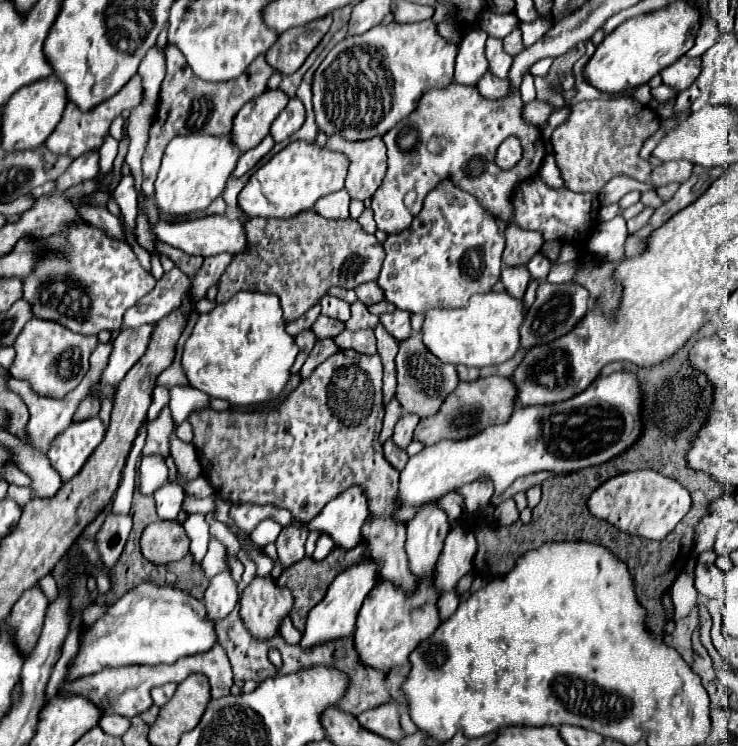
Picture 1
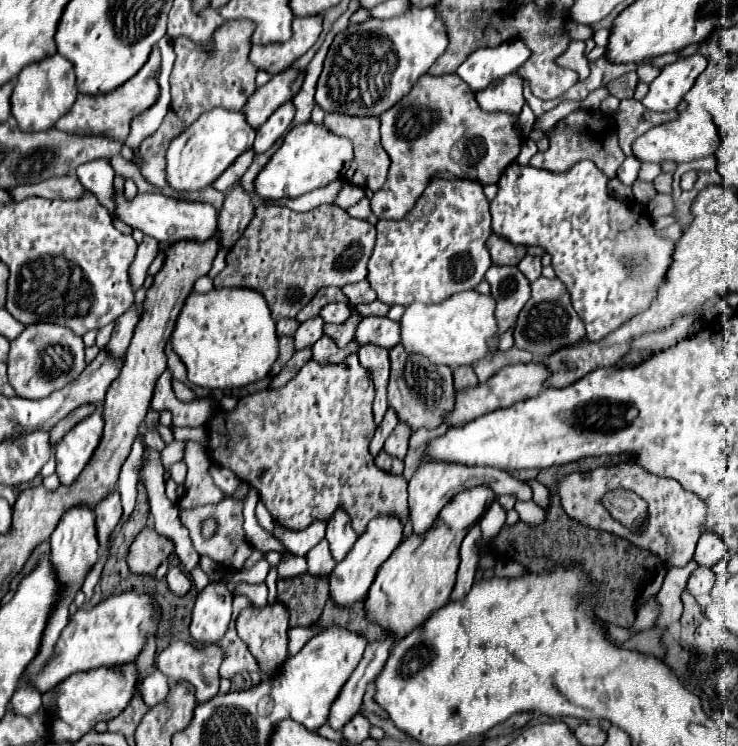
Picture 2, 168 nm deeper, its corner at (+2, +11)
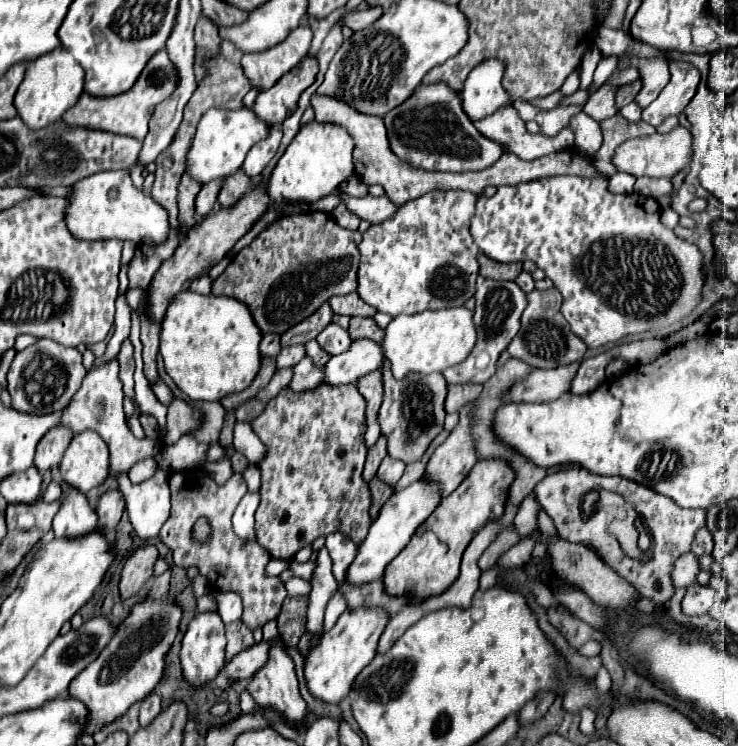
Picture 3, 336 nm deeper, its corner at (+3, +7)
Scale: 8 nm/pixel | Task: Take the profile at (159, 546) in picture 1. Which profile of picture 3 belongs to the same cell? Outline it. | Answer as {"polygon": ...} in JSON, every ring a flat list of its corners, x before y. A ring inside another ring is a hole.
{"polygon":[[154,545,140,547,126,559,124,569,122,569,122,577,120,577,122,599,136,595,144,587,144,583,152,577,156,559,158,559,158,549]]}

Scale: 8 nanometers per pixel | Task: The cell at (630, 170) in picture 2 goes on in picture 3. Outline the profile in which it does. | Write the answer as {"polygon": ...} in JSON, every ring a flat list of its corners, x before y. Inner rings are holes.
{"polygon":[[618,171,614,177,610,177,608,189,610,189,612,193,630,193,632,187,634,187,634,183,636,183,636,177,634,177,634,175]]}

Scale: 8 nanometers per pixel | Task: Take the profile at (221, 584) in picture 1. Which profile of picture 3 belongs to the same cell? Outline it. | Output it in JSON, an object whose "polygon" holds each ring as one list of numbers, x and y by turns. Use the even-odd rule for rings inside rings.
{"polygon":[[206,611,206,613,198,613,182,639,182,651,180,651,180,661,182,661,182,671,188,683,200,687,206,681,214,679,218,675,218,671,224,665,224,647,226,647,226,635,224,635,224,621,218,615,218,611]]}

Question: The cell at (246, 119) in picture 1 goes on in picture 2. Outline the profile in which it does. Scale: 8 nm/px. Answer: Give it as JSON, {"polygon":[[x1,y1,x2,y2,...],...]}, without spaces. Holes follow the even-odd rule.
{"polygon":[[291,67,279,75,273,75,267,85,259,87,245,105,247,123,253,129,257,129,275,113,275,109,279,109,283,103,291,101,295,97,295,93,301,89,303,73,305,71]]}

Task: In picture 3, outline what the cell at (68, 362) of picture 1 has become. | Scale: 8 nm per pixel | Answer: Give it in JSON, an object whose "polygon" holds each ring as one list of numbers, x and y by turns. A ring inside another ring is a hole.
{"polygon":[[38,339,34,345,18,351,8,371,8,391,12,395,12,407,24,413,52,413,64,409,72,395,82,385,86,369,82,365,82,353,76,347,64,347,54,339]]}

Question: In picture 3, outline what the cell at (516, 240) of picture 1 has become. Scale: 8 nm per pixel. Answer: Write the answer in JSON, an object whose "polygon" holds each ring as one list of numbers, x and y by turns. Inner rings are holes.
{"polygon":[[478,253,478,263,480,263,480,275,490,277,490,279,516,279,516,275,522,271,522,263,498,263,490,261,484,253]]}

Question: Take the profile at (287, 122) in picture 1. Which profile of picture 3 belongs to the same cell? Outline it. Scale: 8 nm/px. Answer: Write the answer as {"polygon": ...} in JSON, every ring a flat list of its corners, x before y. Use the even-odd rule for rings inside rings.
{"polygon":[[270,127,268,137,264,141,258,141,258,145,254,145,254,149,250,149,250,153,246,155,246,161,242,167,248,177,262,173,262,169,268,165,268,161,276,155,280,141,282,141,282,129]]}

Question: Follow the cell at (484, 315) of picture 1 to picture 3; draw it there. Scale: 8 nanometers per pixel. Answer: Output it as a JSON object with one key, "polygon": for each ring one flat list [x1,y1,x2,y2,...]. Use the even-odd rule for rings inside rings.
{"polygon":[[450,307,438,311,424,311,418,315,398,315,386,327,386,337,382,341,384,355,392,363,392,373,402,379,408,371,434,373,444,371,450,365,462,363,478,341,478,331,474,327,472,311,466,307]]}

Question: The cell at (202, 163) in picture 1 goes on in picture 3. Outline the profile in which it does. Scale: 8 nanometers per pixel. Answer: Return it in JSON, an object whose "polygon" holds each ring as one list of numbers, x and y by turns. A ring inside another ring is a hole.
{"polygon":[[210,109,200,119,194,141,188,149,186,173,202,185,218,177,228,177,230,173,236,173,242,167,252,145,262,141,266,133,268,133,268,125,260,121,250,109,240,109,240,111]]}

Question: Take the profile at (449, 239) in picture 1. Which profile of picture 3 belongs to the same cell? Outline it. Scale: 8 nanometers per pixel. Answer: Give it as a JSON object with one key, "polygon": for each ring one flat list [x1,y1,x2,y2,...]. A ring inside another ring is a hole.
{"polygon":[[432,191,414,201,404,203,396,215,384,223,372,225,360,243,360,269,358,269,358,295,380,313,414,315,426,309,444,309,464,305,476,293,478,279,478,245,470,235,470,217,478,195,470,191]]}

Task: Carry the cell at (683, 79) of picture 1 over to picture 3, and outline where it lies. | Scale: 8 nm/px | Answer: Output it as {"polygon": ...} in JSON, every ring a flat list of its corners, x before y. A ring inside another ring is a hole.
{"polygon":[[686,61,670,63,670,83,660,95,642,111,642,121,658,127,666,117,680,115,688,101,694,97,700,83,700,71]]}

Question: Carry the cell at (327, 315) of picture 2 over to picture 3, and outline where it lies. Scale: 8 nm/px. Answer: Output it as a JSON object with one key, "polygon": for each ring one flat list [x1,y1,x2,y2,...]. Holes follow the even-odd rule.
{"polygon":[[330,323,320,335,318,335,318,343,330,353,330,355,338,355,344,353,350,347,350,335,346,329,342,329,338,323]]}

